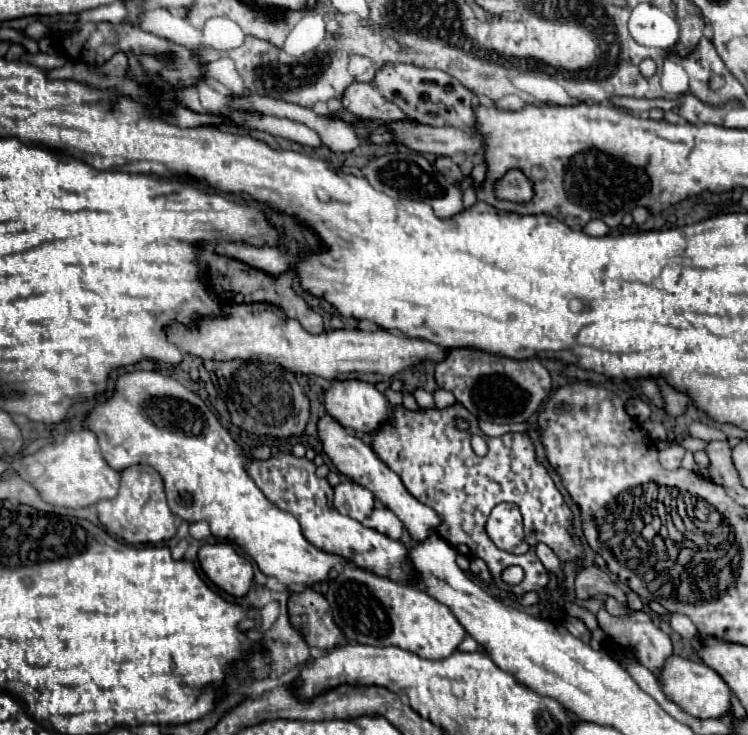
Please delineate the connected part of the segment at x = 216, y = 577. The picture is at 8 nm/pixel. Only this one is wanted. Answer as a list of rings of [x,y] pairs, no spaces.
[[[228,543],[202,545],[198,561],[206,577],[232,597],[244,597],[252,587],[252,563]]]

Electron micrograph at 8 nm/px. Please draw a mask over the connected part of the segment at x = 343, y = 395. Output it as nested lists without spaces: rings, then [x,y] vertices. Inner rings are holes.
[[[336,381],[324,393],[326,411],[346,429],[372,433],[384,421],[384,395],[364,381]]]

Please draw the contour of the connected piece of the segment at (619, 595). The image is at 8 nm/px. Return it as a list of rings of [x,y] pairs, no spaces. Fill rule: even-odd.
[[[598,565],[578,569],[576,591],[578,591],[580,599],[588,599],[588,597],[596,597],[596,595],[612,595],[620,601],[626,601],[626,595],[622,593],[622,589],[616,583],[612,583],[608,573],[602,571]]]

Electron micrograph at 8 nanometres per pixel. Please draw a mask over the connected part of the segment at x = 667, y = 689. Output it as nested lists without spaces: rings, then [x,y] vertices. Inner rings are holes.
[[[672,655],[672,659],[668,659],[668,667],[664,667],[664,675],[662,677],[662,689],[664,693],[678,703],[686,713],[700,717],[700,719],[722,719],[726,713],[732,711],[732,691],[726,685],[726,681],[708,665],[704,663],[696,663],[696,661],[688,661],[682,657]]]

